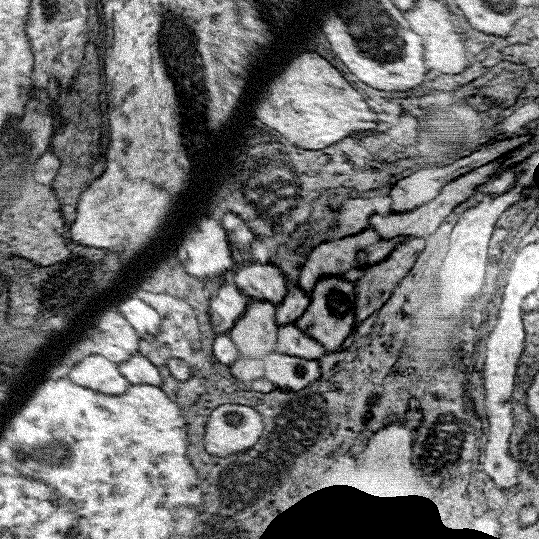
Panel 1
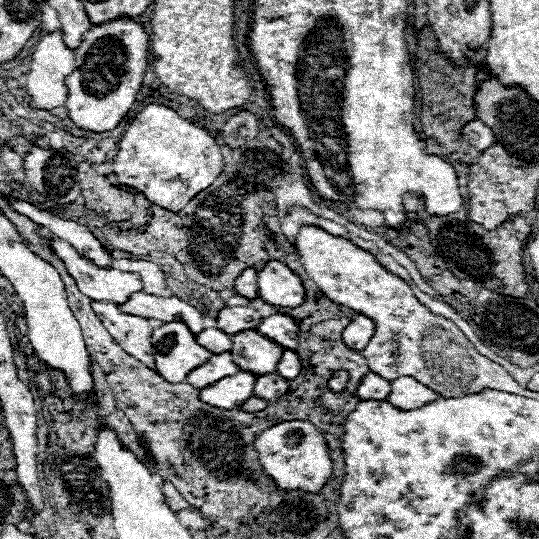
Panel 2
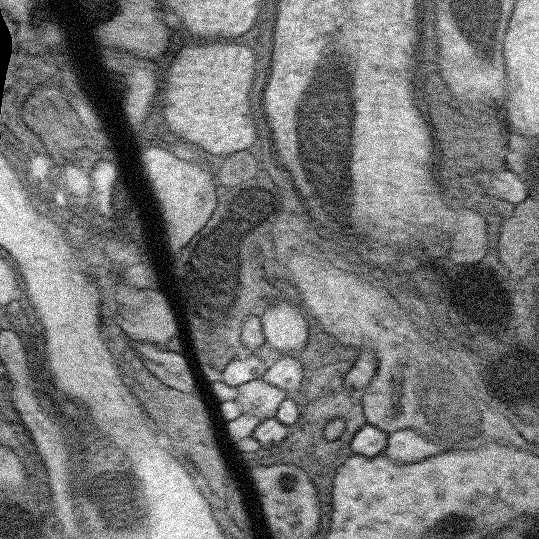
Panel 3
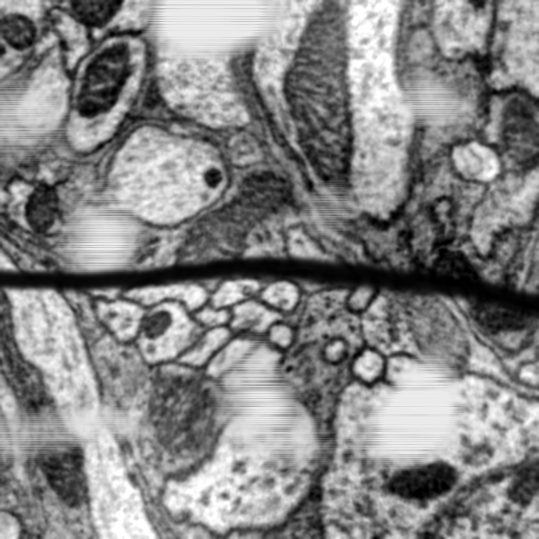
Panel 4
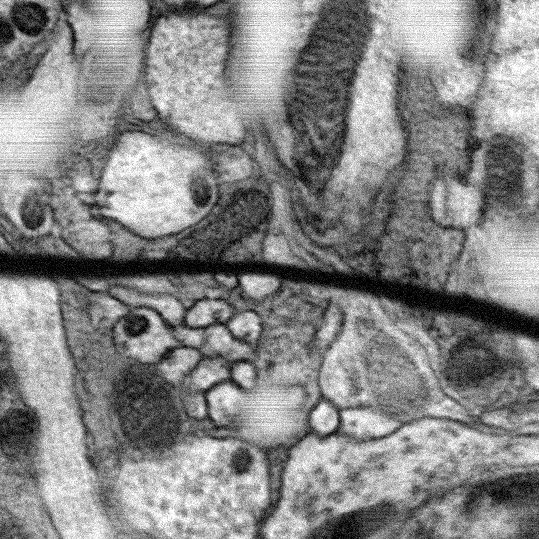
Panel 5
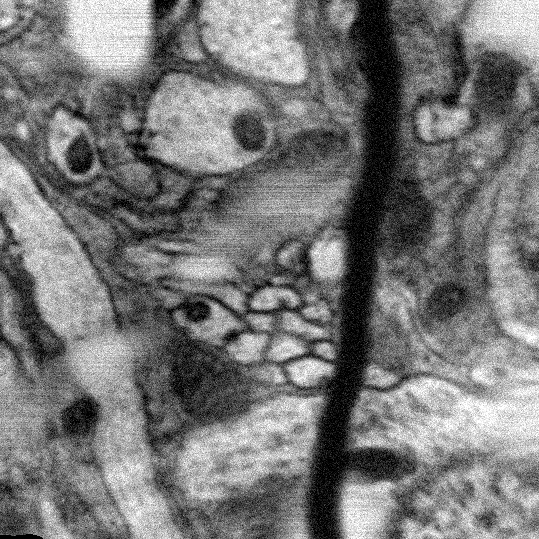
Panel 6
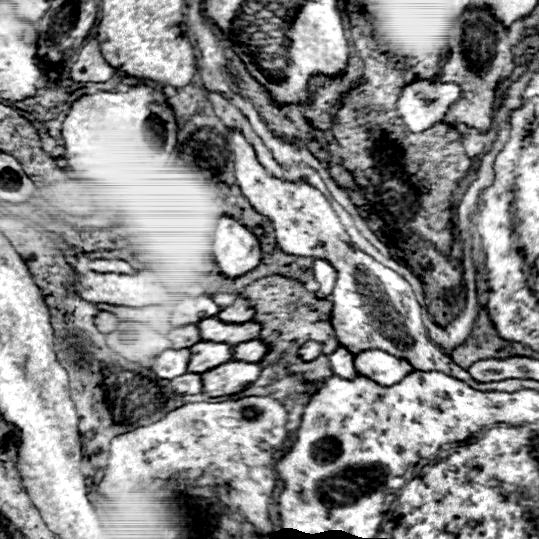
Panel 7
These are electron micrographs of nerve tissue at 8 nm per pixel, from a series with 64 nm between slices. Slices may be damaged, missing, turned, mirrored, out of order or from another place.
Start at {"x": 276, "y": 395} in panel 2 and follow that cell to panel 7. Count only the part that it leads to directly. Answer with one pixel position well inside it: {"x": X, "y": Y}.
{"x": 229, "y": 378}

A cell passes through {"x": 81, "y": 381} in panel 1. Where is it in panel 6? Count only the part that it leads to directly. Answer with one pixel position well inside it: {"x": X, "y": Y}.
{"x": 372, "y": 375}

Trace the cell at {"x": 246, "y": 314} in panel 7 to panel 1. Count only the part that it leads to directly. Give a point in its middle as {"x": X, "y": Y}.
{"x": 221, "y": 314}

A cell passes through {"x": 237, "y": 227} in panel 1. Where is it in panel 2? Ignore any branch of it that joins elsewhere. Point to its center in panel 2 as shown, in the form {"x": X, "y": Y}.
{"x": 247, "y": 285}

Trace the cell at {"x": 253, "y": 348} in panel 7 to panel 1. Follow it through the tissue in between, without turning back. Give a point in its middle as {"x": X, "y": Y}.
{"x": 224, "y": 349}

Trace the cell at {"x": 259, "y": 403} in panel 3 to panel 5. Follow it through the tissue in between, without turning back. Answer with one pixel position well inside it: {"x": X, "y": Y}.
{"x": 219, "y": 341}

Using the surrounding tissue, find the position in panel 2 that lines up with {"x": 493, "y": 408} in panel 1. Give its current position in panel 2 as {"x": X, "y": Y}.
{"x": 33, "y": 455}

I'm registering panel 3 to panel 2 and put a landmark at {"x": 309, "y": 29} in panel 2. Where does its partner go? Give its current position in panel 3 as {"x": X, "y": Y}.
{"x": 316, "y": 80}

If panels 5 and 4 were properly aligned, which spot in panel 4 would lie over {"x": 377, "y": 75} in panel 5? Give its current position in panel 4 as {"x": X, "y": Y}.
{"x": 369, "y": 58}

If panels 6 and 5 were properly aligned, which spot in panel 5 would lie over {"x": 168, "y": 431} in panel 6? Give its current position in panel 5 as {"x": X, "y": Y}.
{"x": 105, "y": 448}

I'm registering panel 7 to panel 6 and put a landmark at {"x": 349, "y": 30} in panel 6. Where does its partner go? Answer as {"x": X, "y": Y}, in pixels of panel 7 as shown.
{"x": 227, "y": 24}

